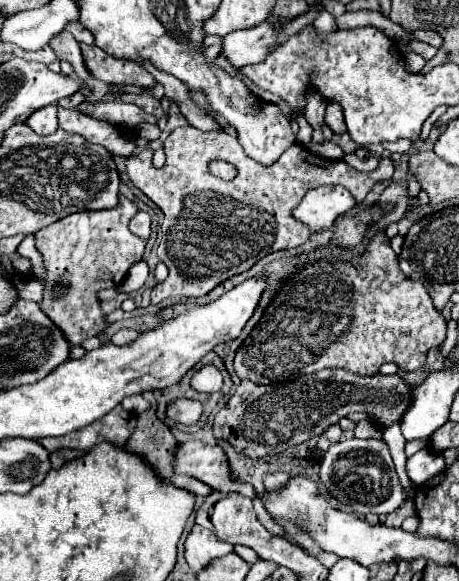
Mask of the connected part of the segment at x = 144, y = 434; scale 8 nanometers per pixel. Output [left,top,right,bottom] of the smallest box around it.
[128,407,180,477]

